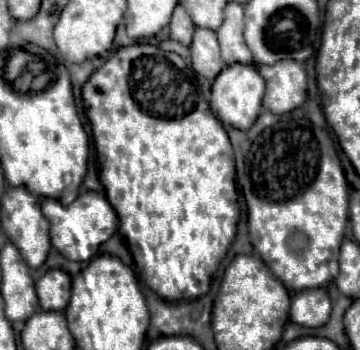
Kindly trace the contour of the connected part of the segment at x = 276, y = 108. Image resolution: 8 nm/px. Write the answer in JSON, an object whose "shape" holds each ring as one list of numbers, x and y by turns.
{"shape":[[276,62,274,66,258,66,258,70,266,80,266,94,262,100,266,110,274,114,286,114,306,100,306,70,302,62]]}

